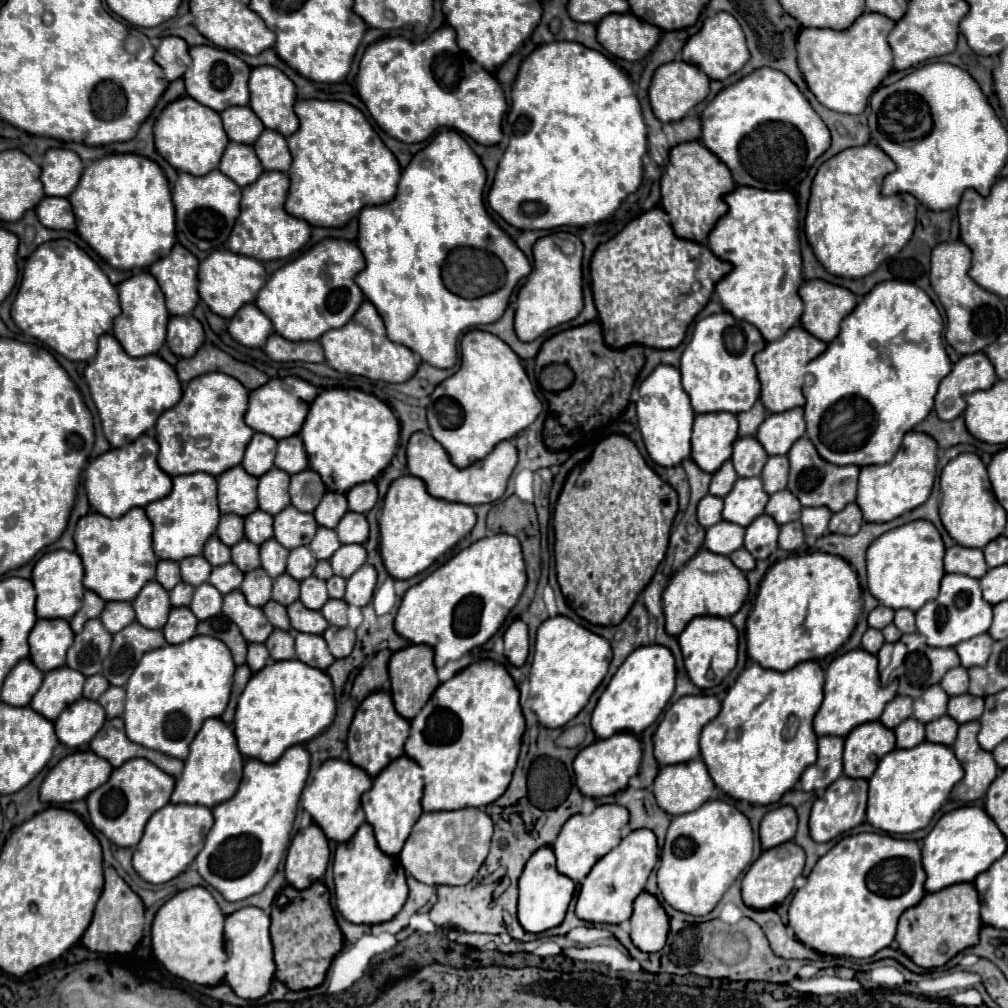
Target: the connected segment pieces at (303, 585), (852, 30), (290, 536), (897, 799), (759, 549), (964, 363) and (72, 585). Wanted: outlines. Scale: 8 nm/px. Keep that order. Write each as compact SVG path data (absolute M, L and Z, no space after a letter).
M316 575L306 577L304 581L300 581L300 601L306 607L312 607L314 611L322 609L322 605L328 601L328 591L326 591L326 581L318 579Z
M864 11L848 29L814 29L804 27L798 35L798 67L816 99L838 113L862 113L870 93L892 71L892 51L888 47L888 33L894 21L886 15Z
M288 505L278 515L274 515L274 539L288 549L308 545L316 529L318 529L318 523L314 515L298 511L292 505Z
M924 741L912 749L894 749L880 759L870 779L866 819L876 829L892 835L924 829L962 777L964 769L948 745Z
M760 515L746 527L744 547L754 559L766 559L778 547L778 533L780 527L776 521L770 515Z
M972 353L960 357L952 371L942 379L936 395L936 413L940 419L950 421L964 413L966 395L988 389L996 383L996 373L990 359L984 353Z
M58 549L44 553L32 571L32 583L36 589L36 615L40 619L70 619L80 609L80 599L84 595L82 577L82 559L76 551Z

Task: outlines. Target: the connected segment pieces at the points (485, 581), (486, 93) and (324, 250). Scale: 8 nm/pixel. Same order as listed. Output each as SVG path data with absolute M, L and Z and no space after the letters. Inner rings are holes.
M514 535L484 537L410 587L400 603L394 627L410 643L434 647L436 667L444 667L446 661L456 661L470 649L484 645L500 629L524 587L526 569L520 541Z
M444 25L420 43L404 37L384 37L370 43L360 61L356 75L356 89L366 103L370 115L388 135L404 143L418 143L428 139L438 127L452 127L472 137L480 145L496 145L502 139L502 117L508 109L504 93L496 77L480 67L468 53L456 45L456 33Z
M322 239L296 259L282 265L258 291L256 307L272 319L274 331L292 341L318 339L324 331L342 327L364 301L354 277L364 269L364 255L346 239Z

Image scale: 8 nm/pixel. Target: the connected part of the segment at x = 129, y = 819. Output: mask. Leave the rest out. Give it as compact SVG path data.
M130 759L122 767L114 769L110 779L86 797L92 825L118 847L138 845L148 819L170 801L172 787L174 777L160 771L154 763L148 759Z

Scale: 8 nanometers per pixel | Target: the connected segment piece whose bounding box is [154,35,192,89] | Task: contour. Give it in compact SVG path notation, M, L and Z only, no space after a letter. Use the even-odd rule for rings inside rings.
M164 37L158 47L154 47L154 61L164 69L166 89L174 79L180 79L190 67L192 59L188 55L188 43L182 37Z

